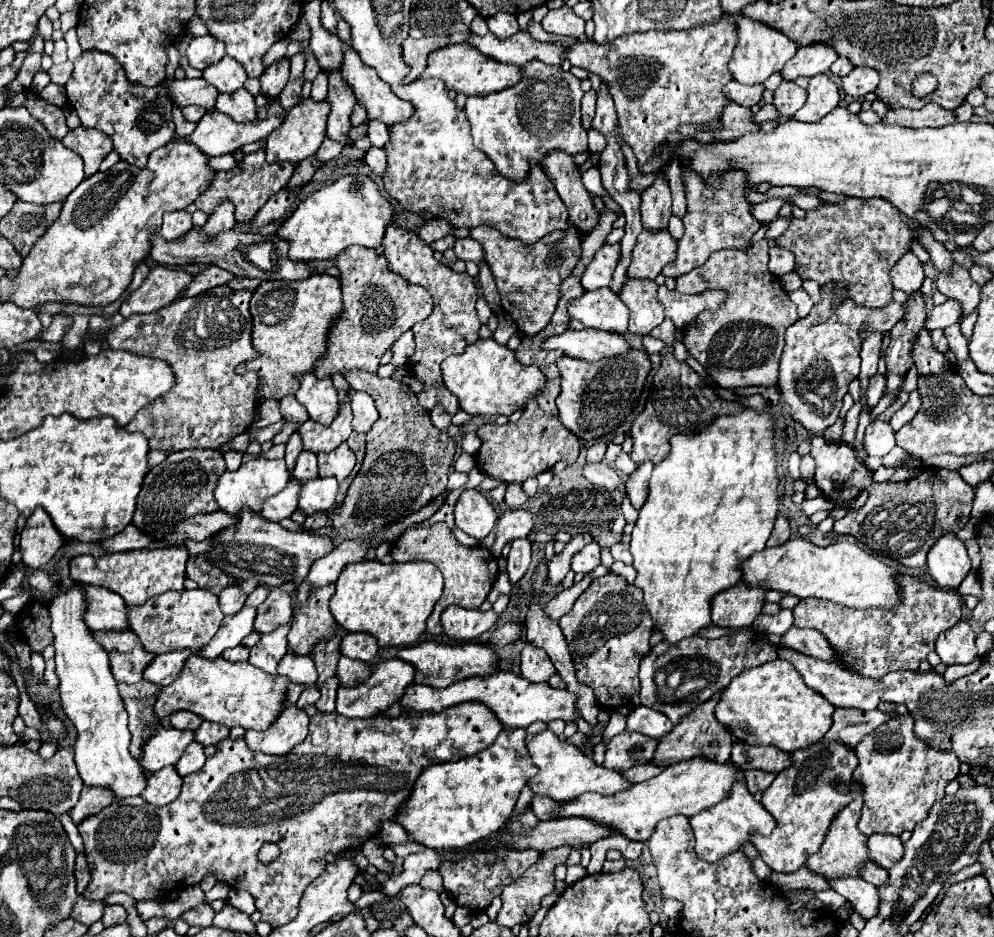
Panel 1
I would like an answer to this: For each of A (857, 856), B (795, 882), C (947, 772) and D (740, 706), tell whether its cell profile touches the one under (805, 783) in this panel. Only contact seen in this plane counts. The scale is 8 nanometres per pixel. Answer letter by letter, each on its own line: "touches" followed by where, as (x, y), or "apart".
A: touches (829, 827)
B: touches (791, 871)
C: touches (853, 771)
D: touches (806, 746)

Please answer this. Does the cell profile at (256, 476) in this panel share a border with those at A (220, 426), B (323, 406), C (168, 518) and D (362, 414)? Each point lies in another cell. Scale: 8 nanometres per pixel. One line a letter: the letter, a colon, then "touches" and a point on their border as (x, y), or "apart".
A: apart
B: apart
C: touches (215, 489)
D: apart

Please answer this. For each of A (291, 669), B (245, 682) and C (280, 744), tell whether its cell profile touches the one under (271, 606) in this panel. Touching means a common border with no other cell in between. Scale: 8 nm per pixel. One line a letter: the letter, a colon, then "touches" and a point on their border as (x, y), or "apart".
A: apart
B: apart
C: apart

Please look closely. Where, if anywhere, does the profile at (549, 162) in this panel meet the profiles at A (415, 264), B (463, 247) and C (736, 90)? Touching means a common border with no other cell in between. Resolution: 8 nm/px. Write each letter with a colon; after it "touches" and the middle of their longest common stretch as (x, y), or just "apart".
A: apart
B: apart
C: apart

